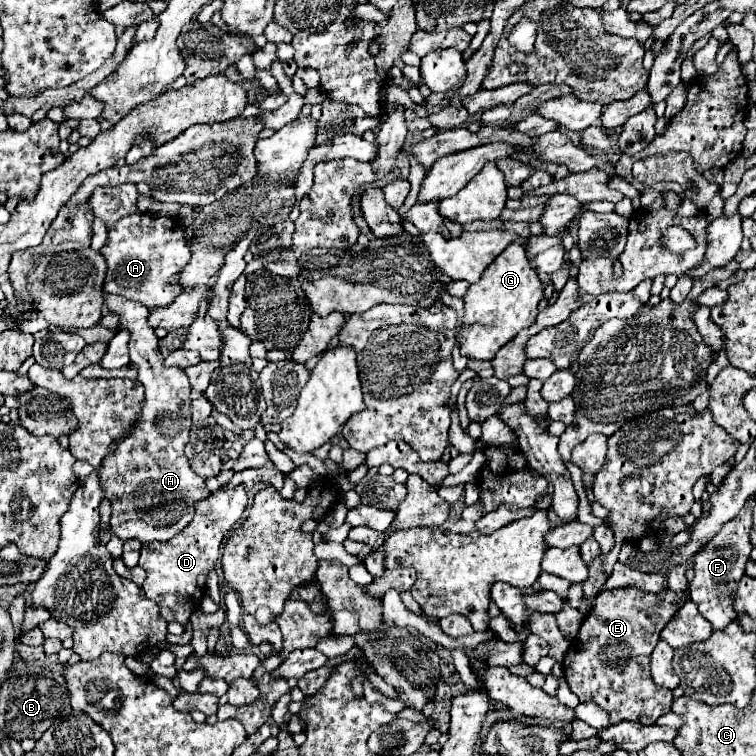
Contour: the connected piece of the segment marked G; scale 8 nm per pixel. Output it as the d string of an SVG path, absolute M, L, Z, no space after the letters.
M512 243L484 269L482 279L470 285L464 295L464 317L460 319L462 331L456 337L460 355L476 361L492 361L500 347L514 339L524 327L534 325L540 299L540 277L530 267L524 245Z

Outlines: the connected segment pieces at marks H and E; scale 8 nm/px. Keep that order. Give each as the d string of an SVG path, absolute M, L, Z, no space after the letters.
M106 295L106 305L112 313L120 315L120 327L132 333L130 359L138 367L138 381L146 389L142 415L134 423L132 435L102 461L102 489L106 491L106 499L112 503L110 527L124 541L138 539L142 545L168 541L192 521L196 511L194 505L210 495L206 479L192 471L184 455L192 423L192 387L184 369L164 365L158 337L148 325L148 307L118 295Z
M624 587L624 589L606 589L596 597L594 609L584 619L576 639L570 641L570 649L564 655L562 669L564 679L570 685L570 691L582 701L592 701L600 709L604 709L610 715L612 723L622 721L634 721L642 725L654 725L656 719L670 711L672 707L672 691L658 687L650 677L650 655L660 639L660 631L666 627L666 623L676 615L676 611L688 601L688 591L676 593L672 589L662 589L658 593L648 593L636 587Z

